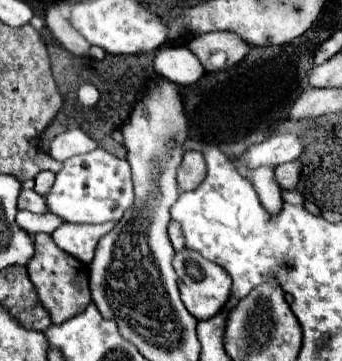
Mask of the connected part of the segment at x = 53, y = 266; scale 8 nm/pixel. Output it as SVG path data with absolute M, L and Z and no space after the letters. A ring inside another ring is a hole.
M37 234L35 236L35 256L27 262L29 278L35 286L35 292L39 296L39 302L43 308L47 308L53 324L61 324L79 312L85 310L87 304L91 304L89 294L89 272L83 262L73 258L71 254L63 252L49 234Z

